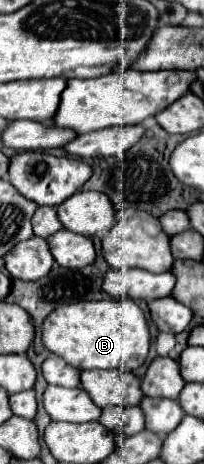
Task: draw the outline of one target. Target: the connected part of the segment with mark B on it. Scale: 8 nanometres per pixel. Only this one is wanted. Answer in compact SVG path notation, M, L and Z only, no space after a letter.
M131 299L81 301L57 307L43 323L45 347L69 365L85 369L129 369L141 367L149 355L149 325L141 307Z

